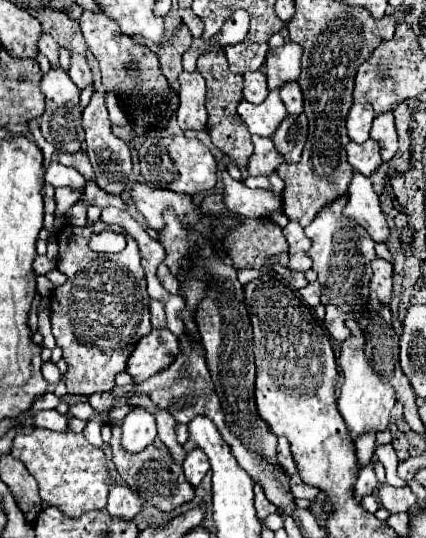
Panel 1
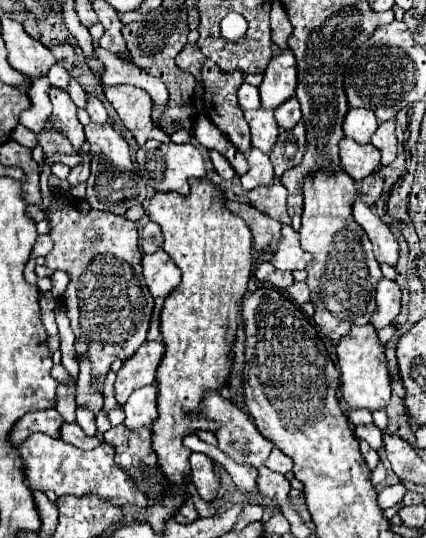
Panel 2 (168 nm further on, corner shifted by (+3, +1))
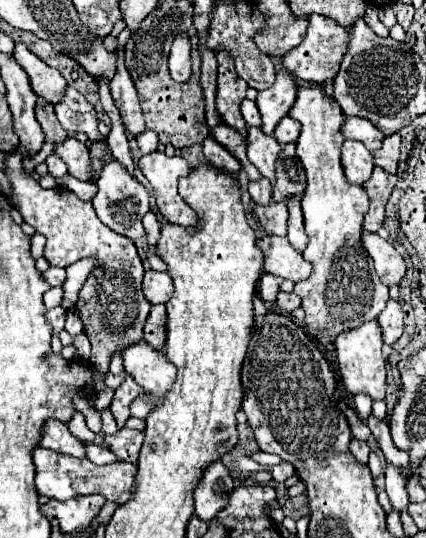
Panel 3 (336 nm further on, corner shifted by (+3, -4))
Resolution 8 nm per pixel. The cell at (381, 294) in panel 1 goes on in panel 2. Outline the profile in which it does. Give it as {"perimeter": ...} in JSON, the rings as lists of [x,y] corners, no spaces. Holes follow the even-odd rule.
{"perimeter":[[[381,277],[377,283],[377,297],[375,299],[377,299],[377,309],[375,309],[375,315],[371,317],[371,323],[375,329],[379,329],[379,327],[389,325],[395,319],[395,315],[399,313],[401,289],[397,287],[395,281]]]}

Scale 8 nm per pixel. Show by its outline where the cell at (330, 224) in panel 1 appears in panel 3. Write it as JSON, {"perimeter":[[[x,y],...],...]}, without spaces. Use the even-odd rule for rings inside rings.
{"perimeter":[[[297,82],[297,98],[289,110],[289,116],[301,122],[297,156],[307,172],[307,188],[301,196],[301,206],[309,236],[303,258],[313,264],[311,276],[297,282],[293,292],[301,298],[307,332],[327,350],[333,350],[333,340],[339,332],[357,328],[379,316],[389,300],[389,288],[383,288],[371,264],[371,256],[361,248],[363,216],[367,214],[369,200],[361,186],[347,182],[341,168],[339,156],[345,140],[341,124],[345,124],[345,114],[321,84]]]}

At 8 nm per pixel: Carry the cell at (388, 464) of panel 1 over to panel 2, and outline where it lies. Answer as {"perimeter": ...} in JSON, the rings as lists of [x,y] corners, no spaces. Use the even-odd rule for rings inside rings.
{"perimeter":[[[361,425],[355,429],[355,435],[357,439],[367,441],[375,451],[383,449],[383,433],[375,425]]]}

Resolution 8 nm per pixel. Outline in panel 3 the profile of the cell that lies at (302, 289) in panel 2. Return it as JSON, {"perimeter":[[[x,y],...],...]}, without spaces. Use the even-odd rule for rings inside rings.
{"perimeter":[[[279,292],[277,294],[277,306],[279,308],[283,308],[285,312],[291,312],[291,310],[295,310],[295,308],[299,308],[301,306],[301,298],[297,296],[297,294],[287,294],[287,292]]]}

